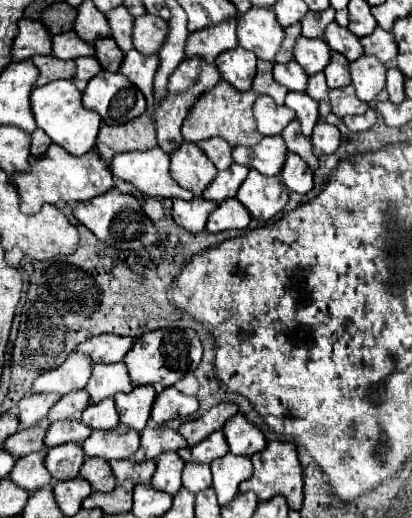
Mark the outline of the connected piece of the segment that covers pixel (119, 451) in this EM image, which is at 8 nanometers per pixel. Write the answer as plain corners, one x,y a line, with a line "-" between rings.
117,425
111,431
93,431
81,447
85,457
101,457
105,461
131,459
139,449
139,433

